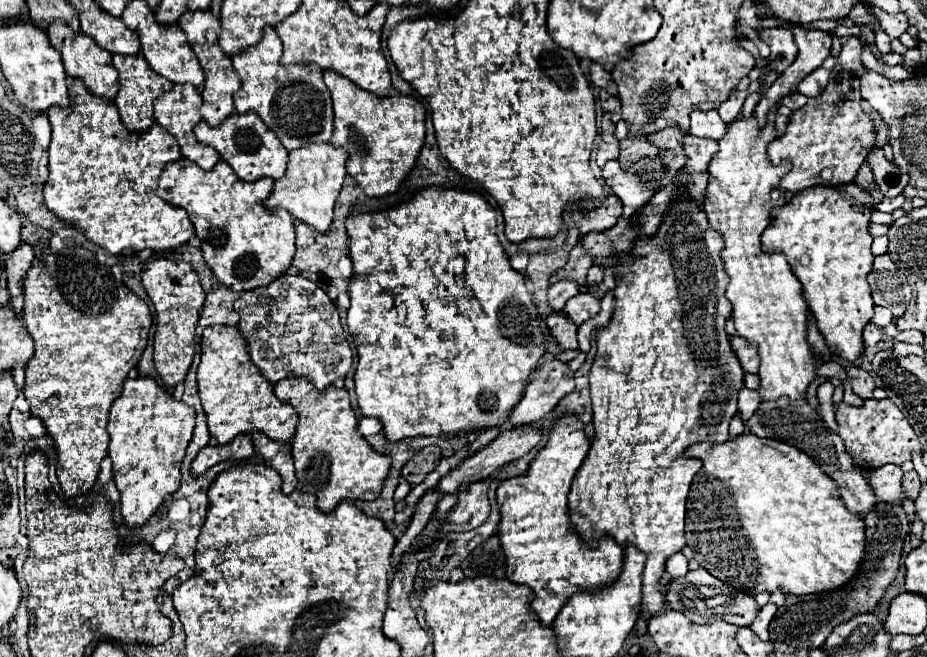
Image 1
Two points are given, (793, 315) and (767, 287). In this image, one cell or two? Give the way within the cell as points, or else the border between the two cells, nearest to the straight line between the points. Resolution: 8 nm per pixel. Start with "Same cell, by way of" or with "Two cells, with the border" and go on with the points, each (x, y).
Same cell, by way of (786, 297)

